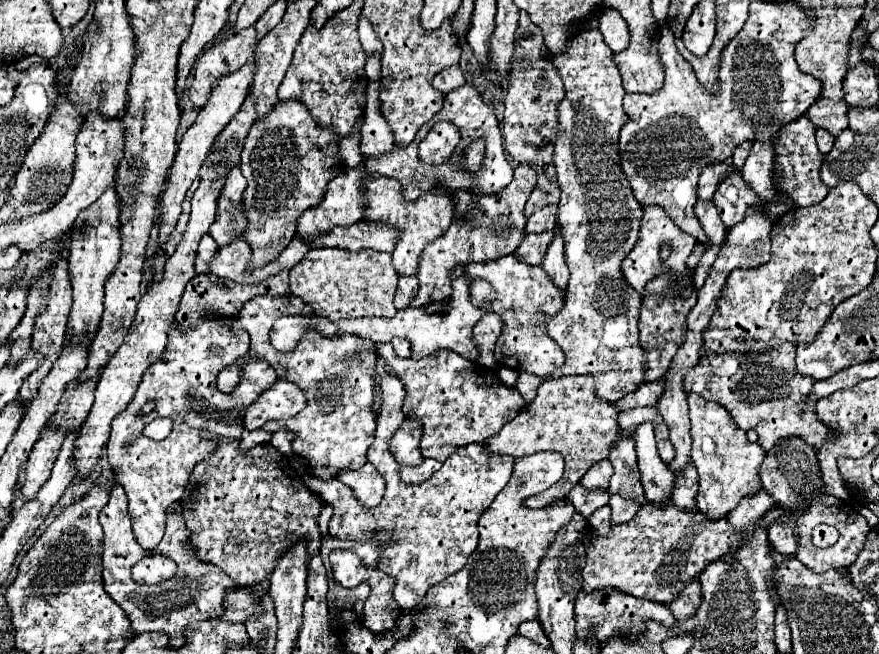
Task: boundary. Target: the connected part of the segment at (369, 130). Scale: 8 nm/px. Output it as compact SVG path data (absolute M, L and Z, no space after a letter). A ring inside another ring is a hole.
M370 82L366 88L368 102L364 110L364 124L360 130L360 152L364 156L380 156L390 152L390 148L394 146L394 132L390 132L390 124L386 124L386 118L382 116L380 92L382 82Z

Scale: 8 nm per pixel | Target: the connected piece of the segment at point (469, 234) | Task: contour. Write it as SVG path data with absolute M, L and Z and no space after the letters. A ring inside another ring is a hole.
M518 164L514 170L514 180L500 192L482 194L474 190L474 208L470 210L470 214L454 220L442 236L432 240L432 244L426 244L418 260L420 290L418 296L414 296L414 300L410 302L410 306L426 308L432 302L448 300L452 296L452 272L456 266L466 266L470 262L492 262L506 254L512 254L524 238L524 226L528 220L524 214L524 204L534 190L534 184L534 168L530 168L530 164Z

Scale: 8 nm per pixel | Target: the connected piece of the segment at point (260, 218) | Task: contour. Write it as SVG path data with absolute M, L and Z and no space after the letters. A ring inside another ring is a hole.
M296 100L278 102L264 120L250 128L240 160L240 170L248 180L242 202L248 218L244 240L252 250L250 270L262 268L280 256L294 238L296 218L322 200L326 184L342 172L344 164L340 164L336 136L318 130L312 116Z

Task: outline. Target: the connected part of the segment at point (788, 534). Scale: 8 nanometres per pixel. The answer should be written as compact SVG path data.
M774 520L774 524L770 524L770 528L768 528L768 540L770 540L772 548L776 552L780 552L780 554L794 554L798 550L794 532L786 530L782 526L782 520Z

